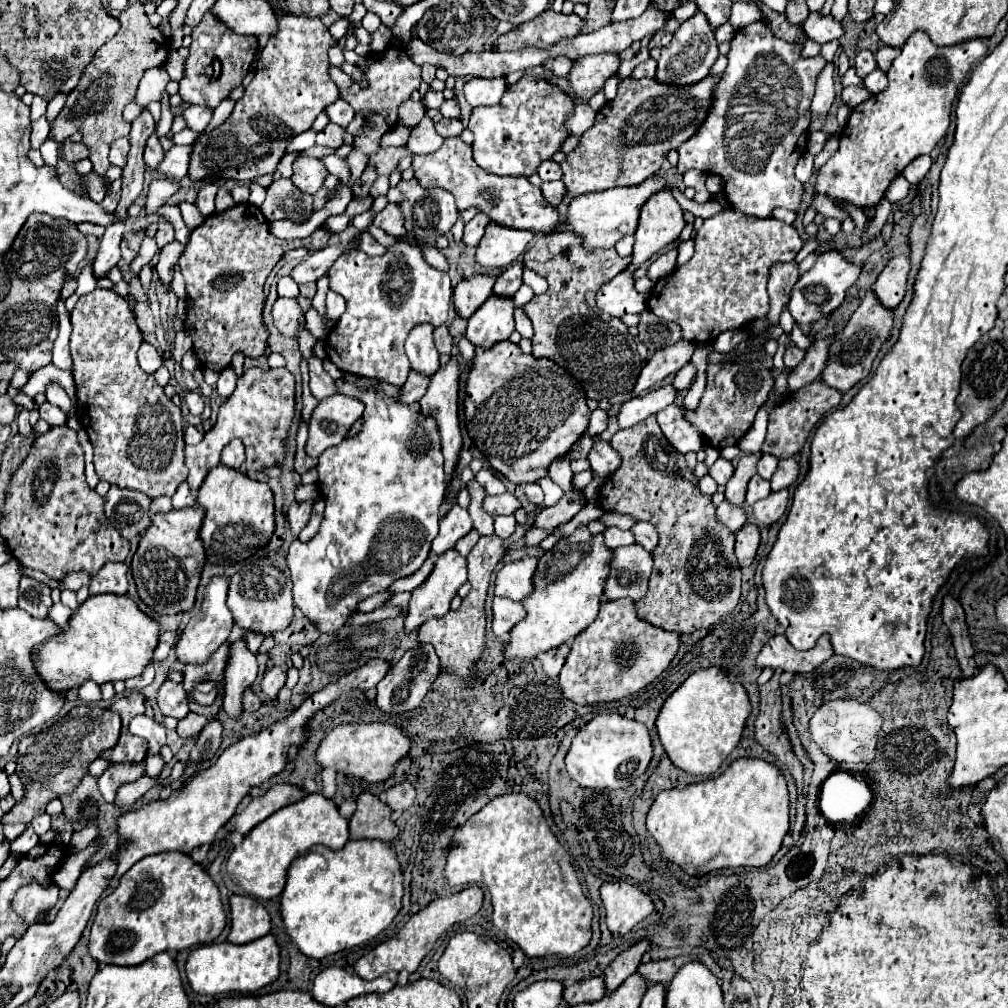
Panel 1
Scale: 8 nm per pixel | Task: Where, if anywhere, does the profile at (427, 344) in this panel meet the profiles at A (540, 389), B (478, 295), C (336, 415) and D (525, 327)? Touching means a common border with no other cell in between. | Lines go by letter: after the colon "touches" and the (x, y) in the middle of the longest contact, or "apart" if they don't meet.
A: apart
B: apart
C: apart
D: apart

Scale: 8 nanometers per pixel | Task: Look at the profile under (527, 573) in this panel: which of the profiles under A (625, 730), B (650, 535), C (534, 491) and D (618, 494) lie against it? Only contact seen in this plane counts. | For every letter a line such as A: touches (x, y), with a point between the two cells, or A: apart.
A: apart
B: apart
C: apart
D: apart

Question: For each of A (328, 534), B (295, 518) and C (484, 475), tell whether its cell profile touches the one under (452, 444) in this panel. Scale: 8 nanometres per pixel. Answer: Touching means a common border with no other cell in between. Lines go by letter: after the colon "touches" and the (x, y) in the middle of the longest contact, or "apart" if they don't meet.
A: touches (440, 441)
B: apart
C: apart

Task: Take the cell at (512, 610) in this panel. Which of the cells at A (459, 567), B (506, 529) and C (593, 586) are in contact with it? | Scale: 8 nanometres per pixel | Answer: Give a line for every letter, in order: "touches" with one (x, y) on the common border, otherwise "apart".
A: apart
B: apart
C: touches (519, 621)

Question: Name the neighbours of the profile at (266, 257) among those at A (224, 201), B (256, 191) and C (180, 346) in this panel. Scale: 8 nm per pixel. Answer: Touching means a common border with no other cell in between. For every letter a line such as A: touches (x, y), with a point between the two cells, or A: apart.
A: touches (226, 210)
B: touches (253, 205)
C: touches (189, 336)

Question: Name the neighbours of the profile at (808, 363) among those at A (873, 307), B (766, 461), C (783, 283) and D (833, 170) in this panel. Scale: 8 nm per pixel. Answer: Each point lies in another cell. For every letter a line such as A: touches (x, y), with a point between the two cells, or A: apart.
A: touches (828, 357)
B: apart
C: apart
D: apart

